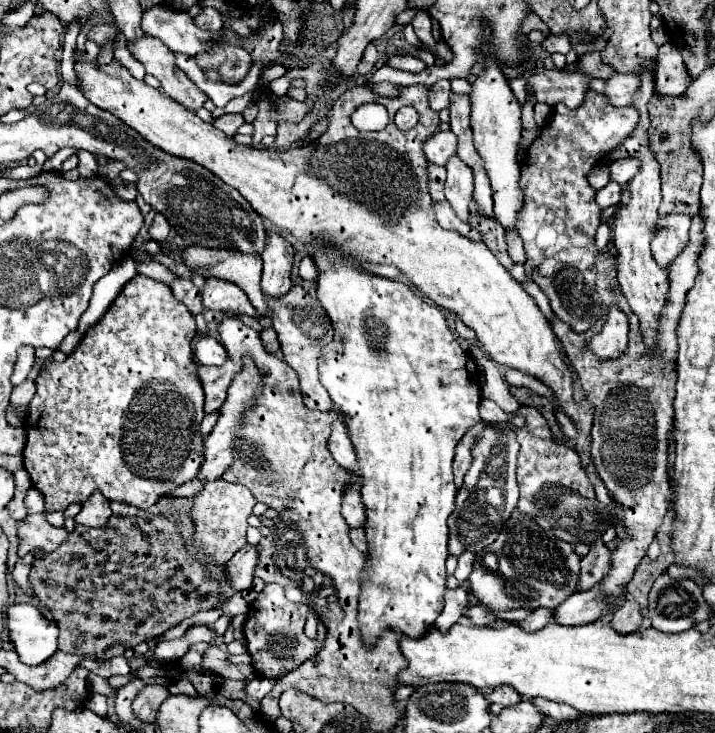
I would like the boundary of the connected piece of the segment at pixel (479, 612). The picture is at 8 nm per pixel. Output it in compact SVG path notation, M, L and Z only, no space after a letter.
M468 605L464 613L468 619L472 619L470 623L474 625L494 625L494 613L486 613L482 605Z

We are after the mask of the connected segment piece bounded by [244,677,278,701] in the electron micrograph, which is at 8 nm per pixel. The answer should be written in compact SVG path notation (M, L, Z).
M256 677L256 679L252 679L248 685L246 685L246 693L252 697L252 699L264 699L268 693L270 693L270 689L274 689L274 685L278 683L278 679L274 679L274 681L266 681L266 677Z

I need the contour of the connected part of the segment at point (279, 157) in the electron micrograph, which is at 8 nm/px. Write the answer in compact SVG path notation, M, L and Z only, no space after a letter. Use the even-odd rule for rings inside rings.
M74 51L74 71L80 79L80 89L88 101L92 101L96 107L110 111L118 119L122 119L128 127L138 131L146 141L150 141L154 147L164 149L170 155L186 157L214 175L218 175L226 185L240 191L240 195L256 209L262 217L270 219L274 225L288 229L296 241L304 245L318 243L320 239L326 239L334 245L340 245L342 251L350 257L356 257L358 261L368 263L384 263L394 265L436 305L454 311L460 315L460 319L476 331L478 341L482 343L484 351L494 359L496 363L502 363L506 367L518 369L522 373L528 373L536 379L540 379L544 385L548 385L554 391L554 397L558 399L560 407L566 415L576 423L578 431L590 433L592 427L592 407L584 399L582 405L576 405L572 399L572 375L568 371L568 365L564 361L564 353L560 351L560 343L556 335L550 329L550 323L538 309L536 301L524 291L524 287L512 279L512 275L498 263L494 253L484 245L466 239L464 235L456 231L446 231L438 225L434 217L432 197L428 189L428 159L422 153L422 141L430 139L434 133L440 131L440 117L438 111L430 107L430 87L426 85L408 85L398 87L398 97L384 97L374 93L368 85L358 85L348 89L330 109L328 131L314 143L298 149L254 149L248 145L234 143L232 137L226 137L222 131L218 131L212 123L202 121L196 113L188 111L168 95L160 93L158 89L146 85L140 79L134 79L130 71L122 63L108 63L100 65L98 61L88 61L86 53ZM364 103L382 103L388 109L390 121L384 131L376 133L362 133L358 131L350 115L356 111L358 105ZM404 107L416 107L420 121L410 131L400 131L394 125L394 113Z

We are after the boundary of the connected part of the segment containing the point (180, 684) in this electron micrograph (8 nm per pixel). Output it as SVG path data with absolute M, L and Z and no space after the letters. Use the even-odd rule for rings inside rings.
M178 679L176 683L170 683L170 687L168 687L168 691L172 693L172 695L190 695L190 697L196 697L198 693L196 693L196 689L192 687L192 683L188 681L188 679Z

